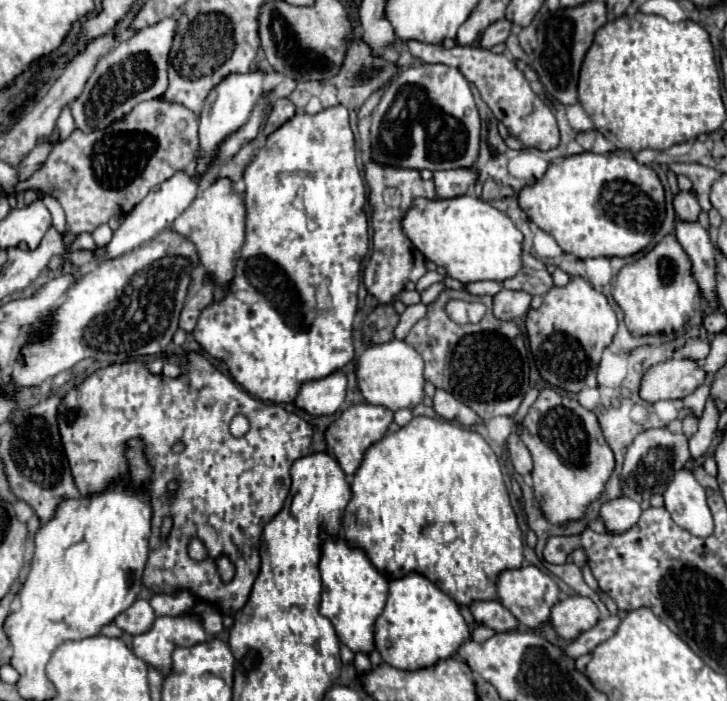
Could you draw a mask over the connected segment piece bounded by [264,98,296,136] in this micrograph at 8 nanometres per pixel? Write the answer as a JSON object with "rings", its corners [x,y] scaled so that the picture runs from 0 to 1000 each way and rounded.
{"rings":[[[393,140],[380,143],[377,151],[374,151],[374,160],[371,160],[371,165],[369,165],[366,177],[363,177],[363,191],[371,194],[374,188],[380,188],[380,183],[393,177],[404,163],[407,163],[407,154],[404,154],[404,148],[399,143],[393,143]]]}

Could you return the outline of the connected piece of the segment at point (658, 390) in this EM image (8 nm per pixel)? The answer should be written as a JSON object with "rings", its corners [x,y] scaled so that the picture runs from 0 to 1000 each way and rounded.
{"rings":[[[924,511],[889,528],[880,545],[880,568],[900,576],[905,571],[944,568],[968,545],[960,516]]]}

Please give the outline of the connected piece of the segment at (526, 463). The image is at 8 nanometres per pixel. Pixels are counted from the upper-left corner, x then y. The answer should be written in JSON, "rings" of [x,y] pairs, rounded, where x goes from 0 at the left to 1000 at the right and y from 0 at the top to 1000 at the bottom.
{"rings":[[[702,619],[699,642],[702,642],[702,656],[707,662],[707,670],[718,679],[729,676],[732,673],[732,650],[729,650],[726,639],[721,636],[721,631],[715,628],[713,619]]]}

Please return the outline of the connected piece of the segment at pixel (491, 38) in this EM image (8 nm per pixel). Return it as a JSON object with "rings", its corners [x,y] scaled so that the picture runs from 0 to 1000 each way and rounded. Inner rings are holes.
{"rings":[[[696,26],[680,31],[671,37],[671,43],[666,43],[663,54],[660,54],[660,66],[663,68],[677,68],[680,63],[688,63],[688,60],[696,60],[696,54],[704,49],[707,43],[707,34]]]}

